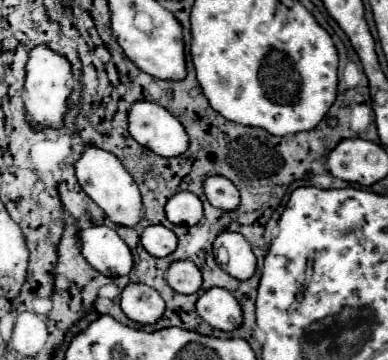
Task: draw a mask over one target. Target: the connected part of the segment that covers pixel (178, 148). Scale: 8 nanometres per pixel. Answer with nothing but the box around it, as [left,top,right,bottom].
[128,100,188,156]

